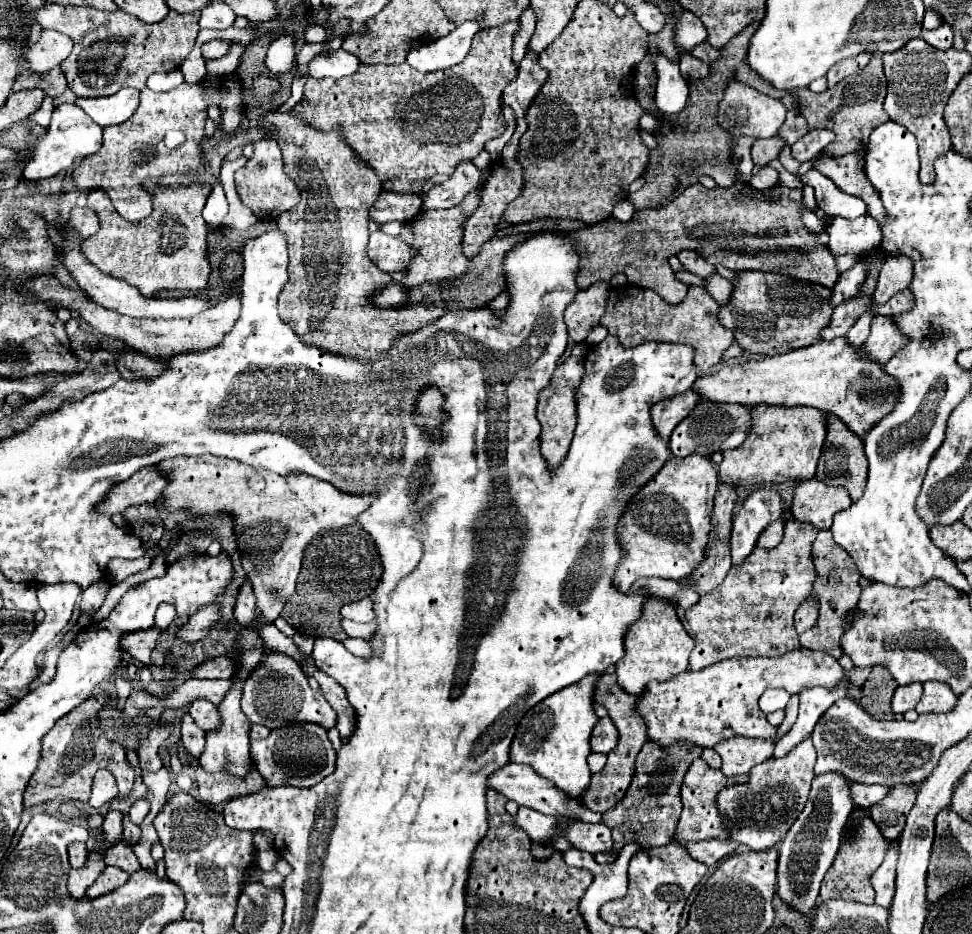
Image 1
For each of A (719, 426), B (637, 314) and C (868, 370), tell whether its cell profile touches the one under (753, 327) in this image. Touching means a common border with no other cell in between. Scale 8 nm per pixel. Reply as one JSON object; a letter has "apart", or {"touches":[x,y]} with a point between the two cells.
{"A":"apart","B":{"touches":[723,325]},"C":{"touches":[792,350]}}

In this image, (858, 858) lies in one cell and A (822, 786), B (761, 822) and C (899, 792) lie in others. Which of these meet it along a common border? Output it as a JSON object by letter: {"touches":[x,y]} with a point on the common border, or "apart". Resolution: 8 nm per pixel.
{"A":{"touches":[835,855]},"B":"apart","C":{"touches":[878,827]}}

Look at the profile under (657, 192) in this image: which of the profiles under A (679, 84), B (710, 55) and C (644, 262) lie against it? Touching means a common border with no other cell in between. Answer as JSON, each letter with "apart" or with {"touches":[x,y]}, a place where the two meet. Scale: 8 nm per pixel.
{"A":{"touches":[654,96]},"B":{"touches":[718,60]},"C":{"touches":[668,202]}}

